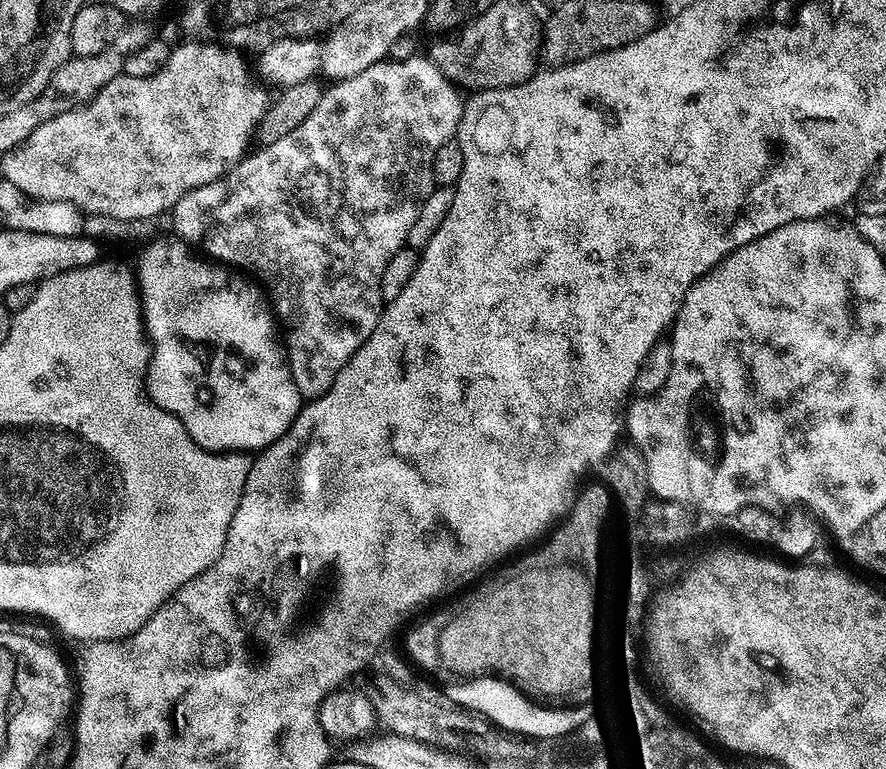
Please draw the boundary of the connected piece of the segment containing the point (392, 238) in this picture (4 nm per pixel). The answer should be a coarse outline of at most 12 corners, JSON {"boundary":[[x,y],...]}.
{"boundary":[[423,55],[329,83],[173,206],[301,397],[374,334],[460,127]]}

